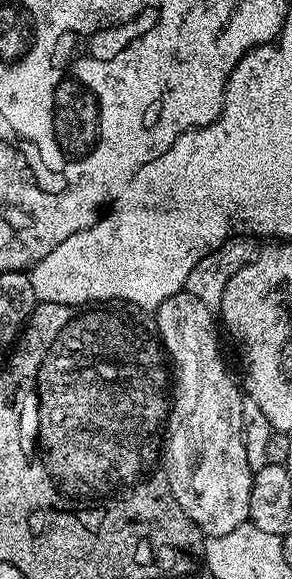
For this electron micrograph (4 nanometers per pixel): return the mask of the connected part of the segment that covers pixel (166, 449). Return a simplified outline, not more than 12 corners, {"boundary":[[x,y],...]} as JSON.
{"boundary":[[179,292],[170,361],[162,474],[205,537],[249,523],[242,392]]}

